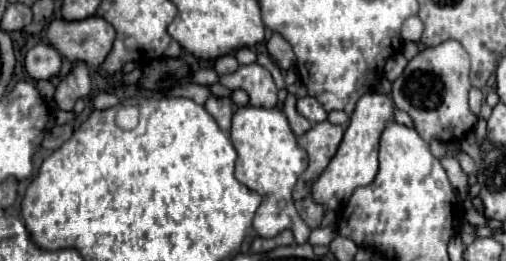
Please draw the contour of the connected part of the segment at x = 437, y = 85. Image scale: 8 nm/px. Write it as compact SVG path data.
M445 41L437 47L427 47L415 55L403 75L393 83L393 103L397 109L405 111L423 141L433 139L443 143L459 143L477 123L477 115L469 109L467 93L469 83L469 55L457 41Z

